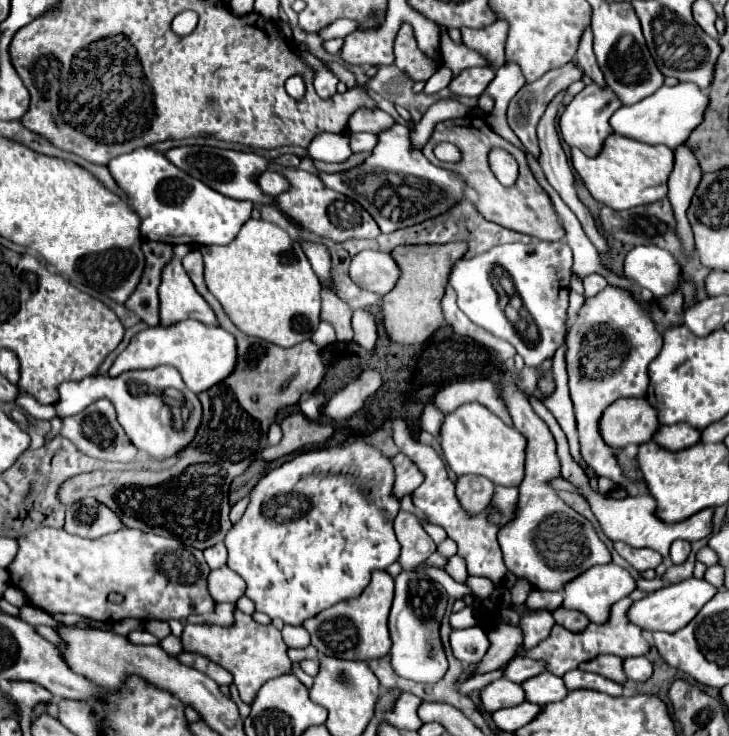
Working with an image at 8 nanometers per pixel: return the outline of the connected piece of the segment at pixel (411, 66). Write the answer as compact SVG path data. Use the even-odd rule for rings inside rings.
M401 24L395 38L395 64L415 82L425 82L441 68L441 64L433 64L433 60L419 50L413 35L413 28L409 24Z

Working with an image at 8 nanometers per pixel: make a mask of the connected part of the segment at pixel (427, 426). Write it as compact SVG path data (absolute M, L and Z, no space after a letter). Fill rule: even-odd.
M427 404L425 406L425 412L421 416L421 422L423 422L423 430L427 430L429 434L433 436L439 436L441 432L441 420L445 418L443 412L439 412L433 404Z

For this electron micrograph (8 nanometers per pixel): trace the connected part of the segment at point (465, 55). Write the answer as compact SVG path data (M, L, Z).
M439 25L441 29L441 56L443 56L443 64L449 66L449 70L453 72L453 78L457 78L461 74L461 70L471 68L471 66L491 66L489 60L485 56L481 56L475 50L469 50L463 44L453 42L447 34L447 28Z

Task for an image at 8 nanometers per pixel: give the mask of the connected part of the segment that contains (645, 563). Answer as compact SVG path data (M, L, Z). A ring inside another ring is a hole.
M615 542L615 550L635 568L635 570L649 570L649 568L657 568L661 562L663 562L663 556L657 554L657 552L651 552L647 548L643 550L637 550L637 548L631 548L629 544L625 542Z

